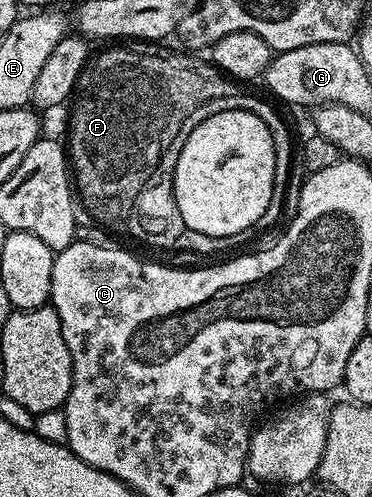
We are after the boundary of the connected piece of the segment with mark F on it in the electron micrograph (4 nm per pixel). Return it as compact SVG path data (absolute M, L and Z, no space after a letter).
M142 39L130 43L115 43L103 47L99 54L91 55L76 81L73 100L70 102L71 122L67 125L65 152L73 170L73 185L78 200L83 201L95 225L107 229L119 229L132 220L135 200L141 195L144 181L115 181L115 173L139 173L156 160L166 145L179 140L176 130L187 113L198 114L202 105L231 97L237 88L210 60L190 57L175 49L166 49L166 44Z

